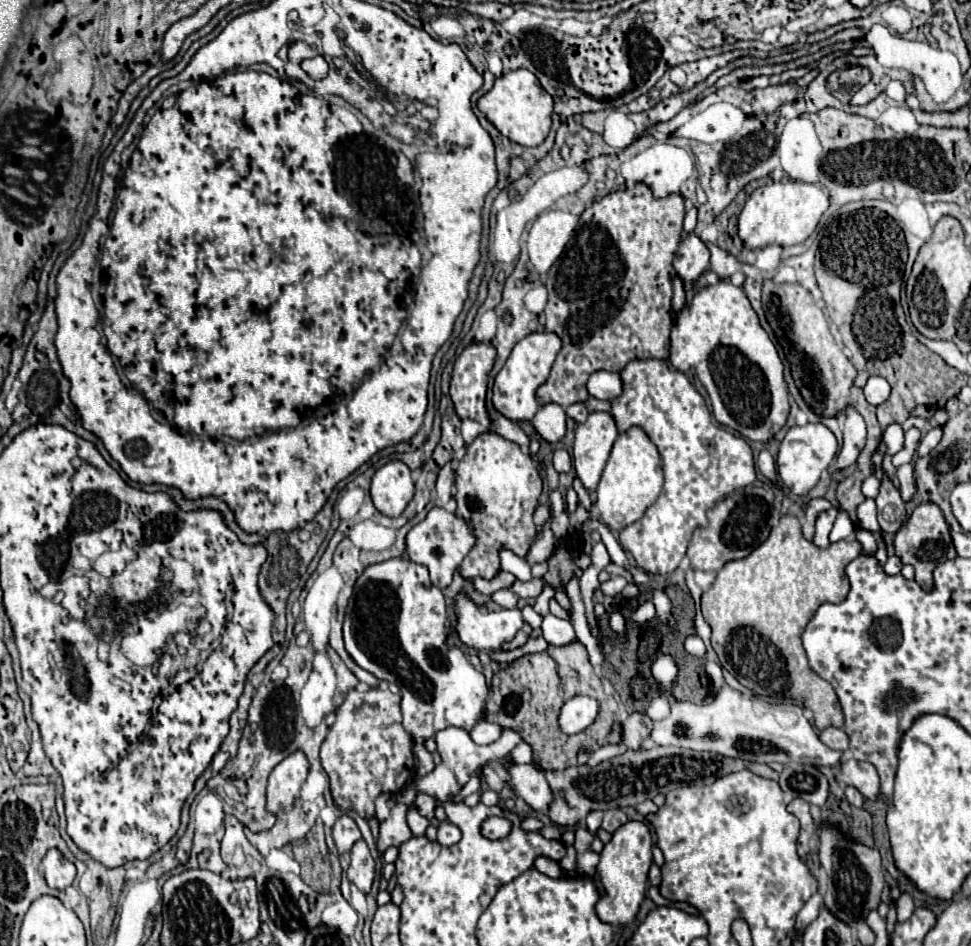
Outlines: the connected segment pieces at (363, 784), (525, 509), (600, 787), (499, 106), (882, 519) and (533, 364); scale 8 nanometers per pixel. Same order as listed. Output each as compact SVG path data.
M370 688L366 692L350 690L342 706L336 710L336 722L328 728L328 736L322 742L320 760L322 768L330 776L330 790L334 802L342 810L354 810L362 818L370 820L374 816L374 800L382 792L398 792L406 782L414 778L414 742L412 736L402 726L402 710L400 710L400 694L392 694L390 690Z
M496 432L480 434L470 446L456 468L456 514L472 520L476 528L476 548L460 564L462 576L492 578L500 570L498 550L502 546L514 550L518 556L526 556L530 544L536 538L536 526L532 514L542 494L542 480L538 476L534 460L520 450L518 444L504 440Z
M652 746L642 750L628 750L618 758L600 762L596 766L572 766L562 772L546 772L546 780L554 792L554 802L548 808L548 818L558 826L574 828L580 824L590 812L594 810L612 810L612 808L626 808L636 806L644 800L652 800L660 792L676 790L684 784L694 786L706 786L712 784L716 778L740 772L742 768L770 778L778 780L778 774L766 766L766 764L748 764L746 760L728 760L722 756L716 756L712 752L694 752L686 748L676 746Z
M512 70L500 78L496 78L490 92L486 92L478 100L478 110L486 114L486 118L512 142L522 146L538 146L550 132L552 126L552 96L540 86L538 78L530 70Z
M874 466L874 476L880 480L880 494L876 498L878 524L882 532L896 534L906 522L906 504L900 496L900 490L892 484L890 476L884 472L882 466Z
M542 332L542 334L528 334L526 338L522 338L510 352L504 368L498 372L496 380L494 380L494 396L492 402L496 406L496 410L500 410L504 416L520 422L520 420L532 420L536 410L538 410L538 402L536 402L536 390L546 382L550 368L558 356L562 348L562 340L558 334L554 332Z

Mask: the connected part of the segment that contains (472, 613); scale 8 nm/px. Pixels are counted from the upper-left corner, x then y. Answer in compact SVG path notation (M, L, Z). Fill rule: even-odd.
M460 592L454 598L456 634L462 644L476 650L496 652L504 642L510 642L522 628L520 610L482 612L474 600Z

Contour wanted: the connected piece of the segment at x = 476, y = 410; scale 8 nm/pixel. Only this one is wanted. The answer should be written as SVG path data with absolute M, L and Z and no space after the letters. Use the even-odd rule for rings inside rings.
M472 342L456 358L454 372L452 372L452 382L450 382L450 396L452 396L452 402L454 402L454 408L456 408L458 416L476 420L484 428L492 426L490 416L488 416L488 408L486 408L486 390L488 390L488 374L494 366L494 360L496 360L496 348L492 344Z

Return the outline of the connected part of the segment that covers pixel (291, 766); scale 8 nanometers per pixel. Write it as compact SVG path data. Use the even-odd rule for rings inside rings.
M296 750L272 770L268 778L268 812L278 814L294 804L300 796L300 786L308 776L308 766L306 754Z

